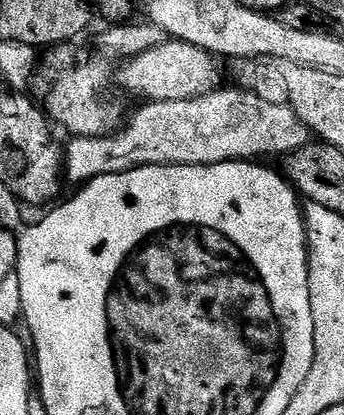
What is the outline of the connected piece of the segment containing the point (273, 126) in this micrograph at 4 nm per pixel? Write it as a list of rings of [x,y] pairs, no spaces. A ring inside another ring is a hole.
[[[216,89],[210,91],[207,95],[198,95],[195,99],[186,99],[185,101],[161,101],[160,103],[152,103],[150,101],[144,102],[140,111],[135,111],[131,115],[131,124],[127,128],[116,130],[109,135],[102,135],[101,137],[85,137],[80,139],[78,137],[70,140],[71,144],[65,147],[65,179],[74,185],[82,185],[92,179],[101,177],[102,175],[116,175],[122,171],[130,171],[133,167],[166,167],[168,165],[182,165],[185,167],[207,167],[211,163],[233,163],[236,161],[255,161],[260,157],[259,155],[279,155],[278,157],[286,157],[294,153],[297,149],[307,146],[312,142],[313,136],[311,130],[303,124],[293,113],[293,109],[286,103],[274,103],[269,101],[262,94],[246,89],[234,89],[235,91],[223,91],[224,89]]]

